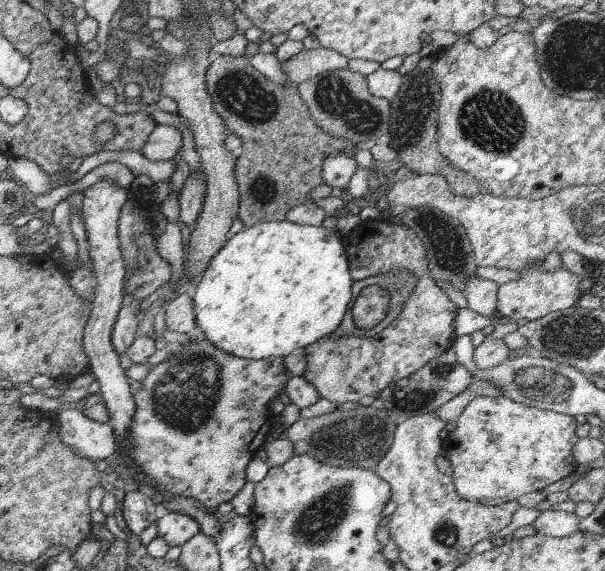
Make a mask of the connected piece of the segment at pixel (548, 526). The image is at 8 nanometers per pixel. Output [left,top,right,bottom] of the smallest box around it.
[532,510,581,538]

